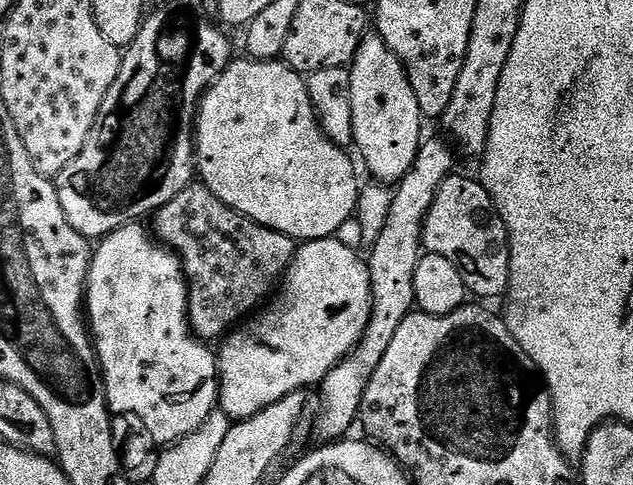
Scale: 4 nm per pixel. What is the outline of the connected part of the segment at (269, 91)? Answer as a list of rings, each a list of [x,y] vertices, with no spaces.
[[[286,66],[235,67],[226,68],[199,102],[199,114],[195,117],[198,179],[225,206],[274,232],[293,237],[296,242],[334,237],[338,227],[355,215],[361,179],[355,173],[354,162],[343,153],[346,151],[323,133],[313,110],[308,81]]]

